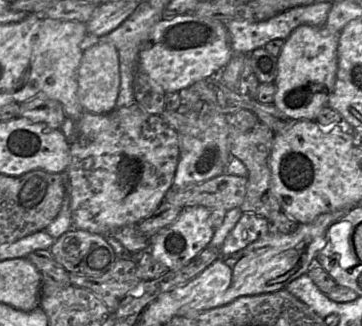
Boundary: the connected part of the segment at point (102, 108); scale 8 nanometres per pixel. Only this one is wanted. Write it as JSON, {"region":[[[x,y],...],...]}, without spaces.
{"region":[[[98,41],[87,48],[76,72],[78,96],[85,111],[93,114],[107,114],[116,107],[120,90],[119,56],[115,46],[106,41]]]}

